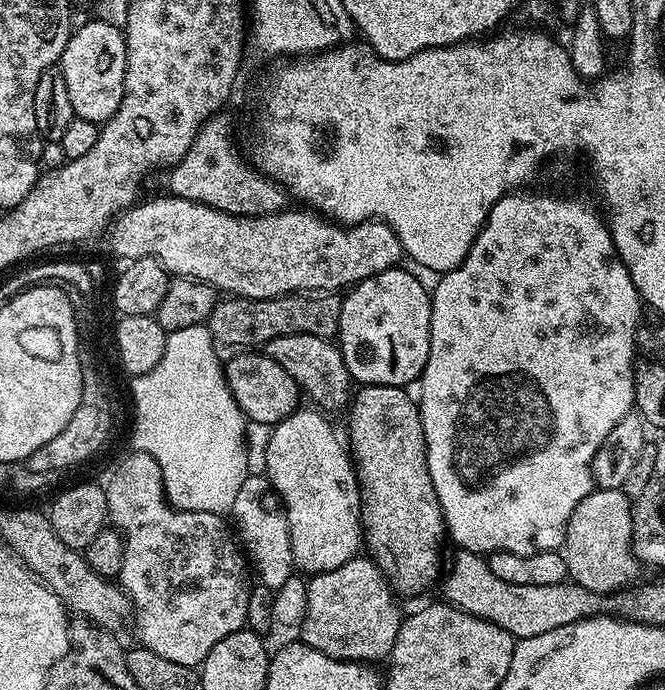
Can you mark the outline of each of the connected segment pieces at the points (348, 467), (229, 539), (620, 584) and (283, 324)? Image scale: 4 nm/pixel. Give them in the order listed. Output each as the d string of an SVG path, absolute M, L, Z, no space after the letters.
M303 408L291 412L285 420L273 427L269 446L266 448L265 470L271 491L276 491L284 503L282 508L288 522L293 565L301 573L315 574L338 570L338 566L357 559L359 552L356 551L361 551L360 482L356 478L349 449L342 443L341 433L339 436L332 429L332 424L324 417L327 415L323 411Z
M133 451L131 455L113 470L104 488L108 520L124 541L118 584L124 589L134 613L139 647L195 669L204 663L206 654L210 654L222 638L241 631L247 625L244 624L248 620L249 573L246 560L229 525L227 528L217 513L184 512L181 508L173 508L164 493L164 479L158 462L145 452Z
M596 488L570 514L562 555L568 580L591 592L619 592L637 583L641 561L632 552L633 501L619 488Z
M293 294L275 296L273 300L224 298L206 321L217 345L233 344L236 350L252 350L282 334L305 332L315 336L335 337L340 331L340 302L336 294Z

